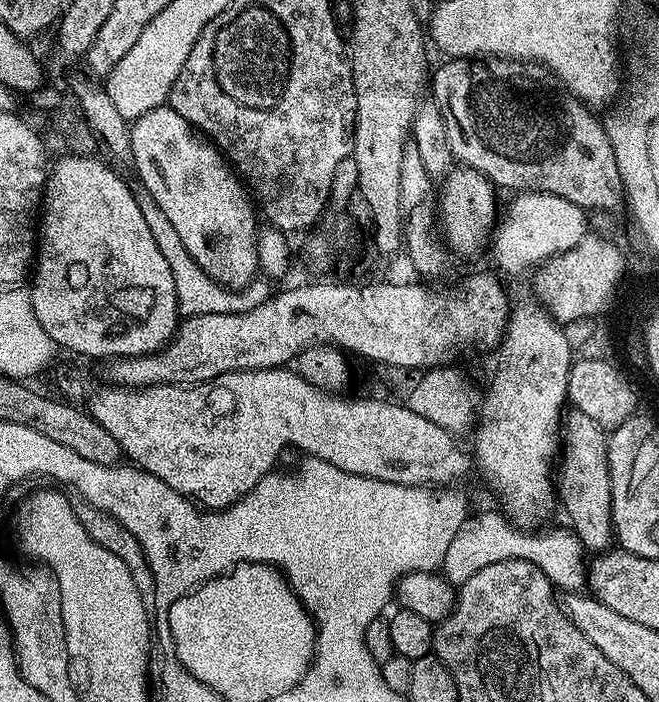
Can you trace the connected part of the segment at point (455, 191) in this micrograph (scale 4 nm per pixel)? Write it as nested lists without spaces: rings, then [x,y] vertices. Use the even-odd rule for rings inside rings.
[[[463,166],[453,167],[443,177],[438,188],[438,228],[453,253],[472,256],[489,243],[498,219],[497,189],[492,181],[478,174],[478,170]],[[441,184],[444,184],[441,186]],[[448,239],[448,240],[447,240]]]

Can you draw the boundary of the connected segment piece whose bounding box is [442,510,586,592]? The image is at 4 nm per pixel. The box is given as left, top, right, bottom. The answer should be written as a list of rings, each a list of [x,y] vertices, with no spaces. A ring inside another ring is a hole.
[[[503,511],[480,512],[469,515],[464,524],[454,534],[450,547],[446,549],[446,558],[442,565],[442,575],[454,586],[462,585],[466,578],[474,578],[482,566],[494,566],[494,562],[521,560],[534,562],[546,578],[557,589],[564,592],[579,592],[586,584],[586,553],[582,542],[571,527],[556,528],[553,532],[544,530],[525,530],[516,527]]]

